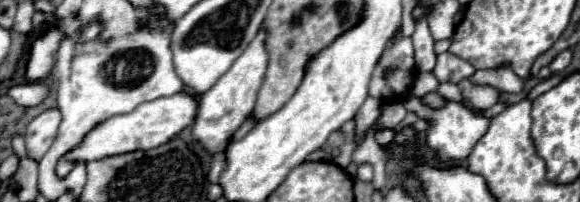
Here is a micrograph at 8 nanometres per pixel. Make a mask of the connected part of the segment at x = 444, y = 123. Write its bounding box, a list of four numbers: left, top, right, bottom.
[405,94,491,164]

